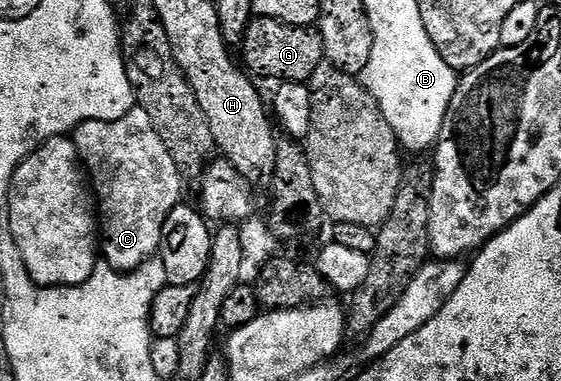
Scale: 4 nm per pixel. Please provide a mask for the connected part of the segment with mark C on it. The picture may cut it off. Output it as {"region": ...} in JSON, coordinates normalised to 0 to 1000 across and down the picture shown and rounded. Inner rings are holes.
{"region":[[[232,294],[210,315],[223,325],[223,357],[216,357],[216,346],[201,360],[185,357],[185,365],[216,367],[216,388],[230,378],[230,409],[223,409],[223,420],[216,420],[216,409],[201,420],[201,430],[209,430],[209,451],[187,451],[180,472],[166,472],[173,465],[173,441],[155,444],[173,522],[176,625],[185,685],[193,701],[225,719],[282,664],[296,567],[324,528],[328,470],[275,325],[262,320],[253,336],[242,336],[237,315]],[[216,441],[223,441],[223,451],[216,451]],[[230,441],[244,441],[244,451],[230,451]],[[194,493],[201,493],[201,514],[209,514],[216,535],[187,535]],[[223,525],[230,525],[230,546],[223,546]]]}

